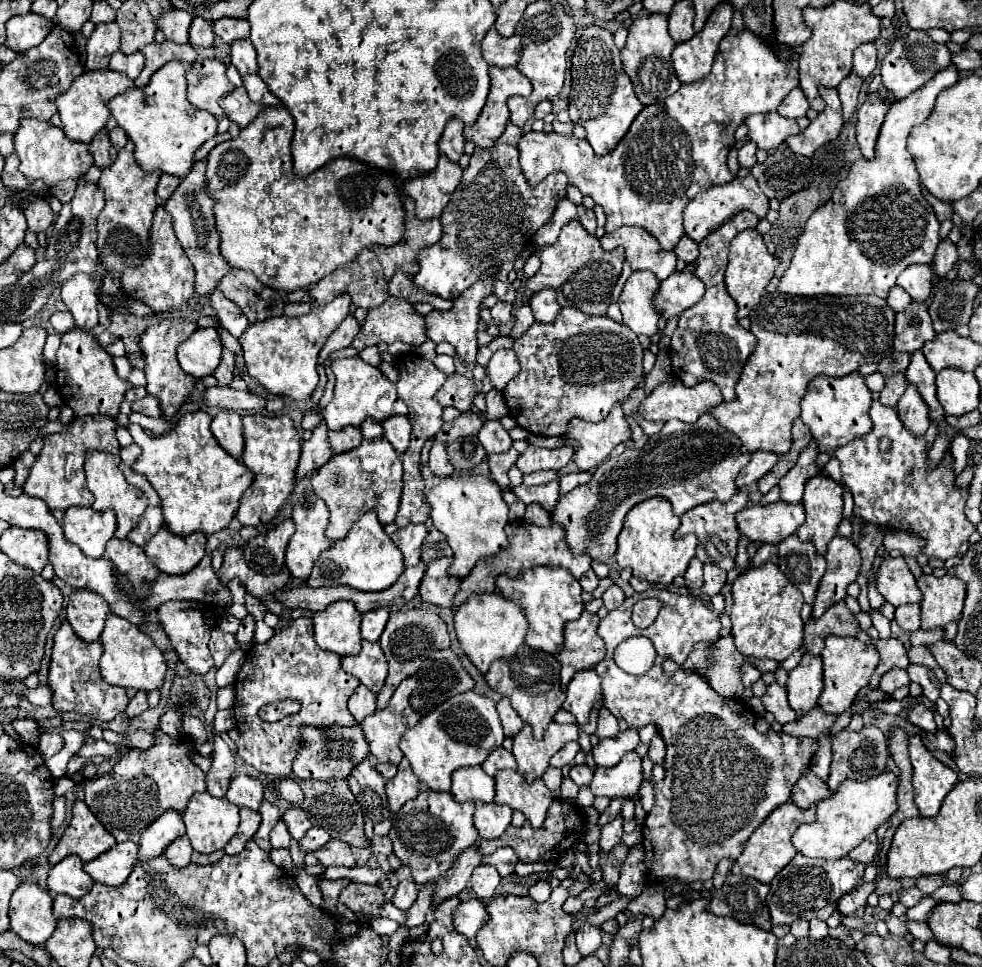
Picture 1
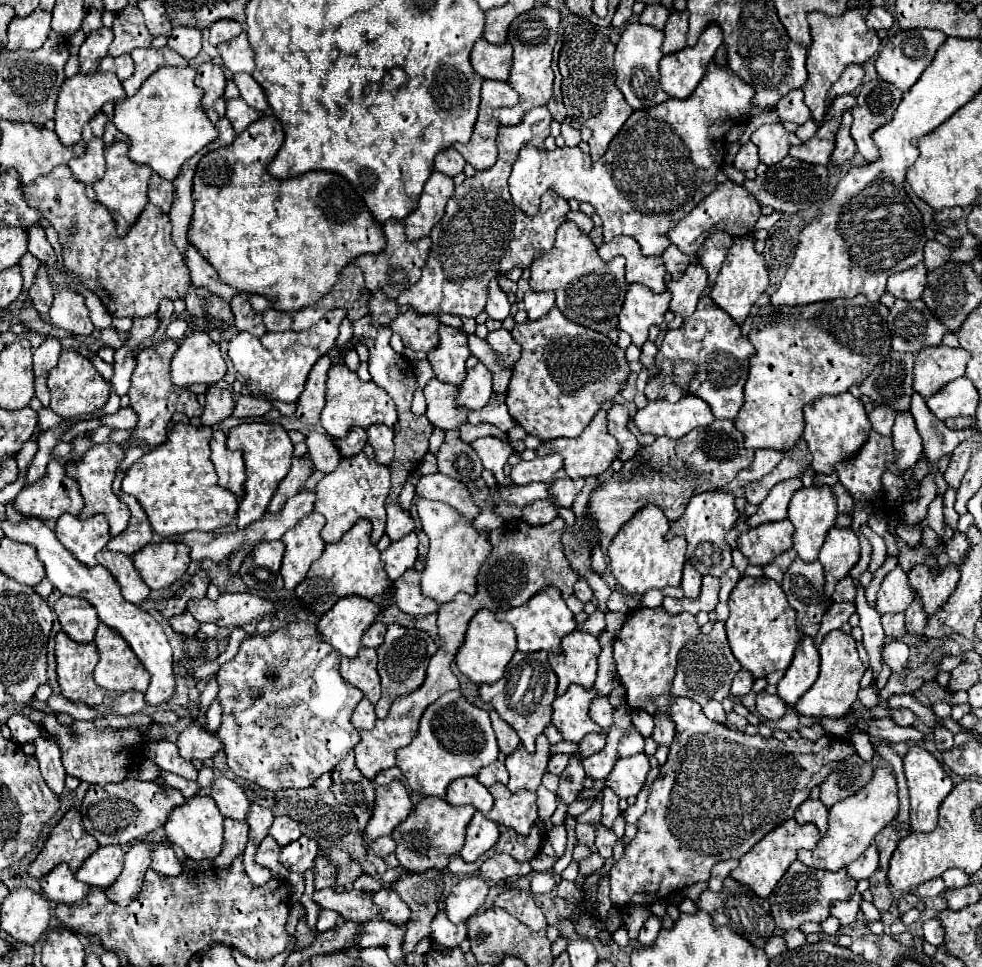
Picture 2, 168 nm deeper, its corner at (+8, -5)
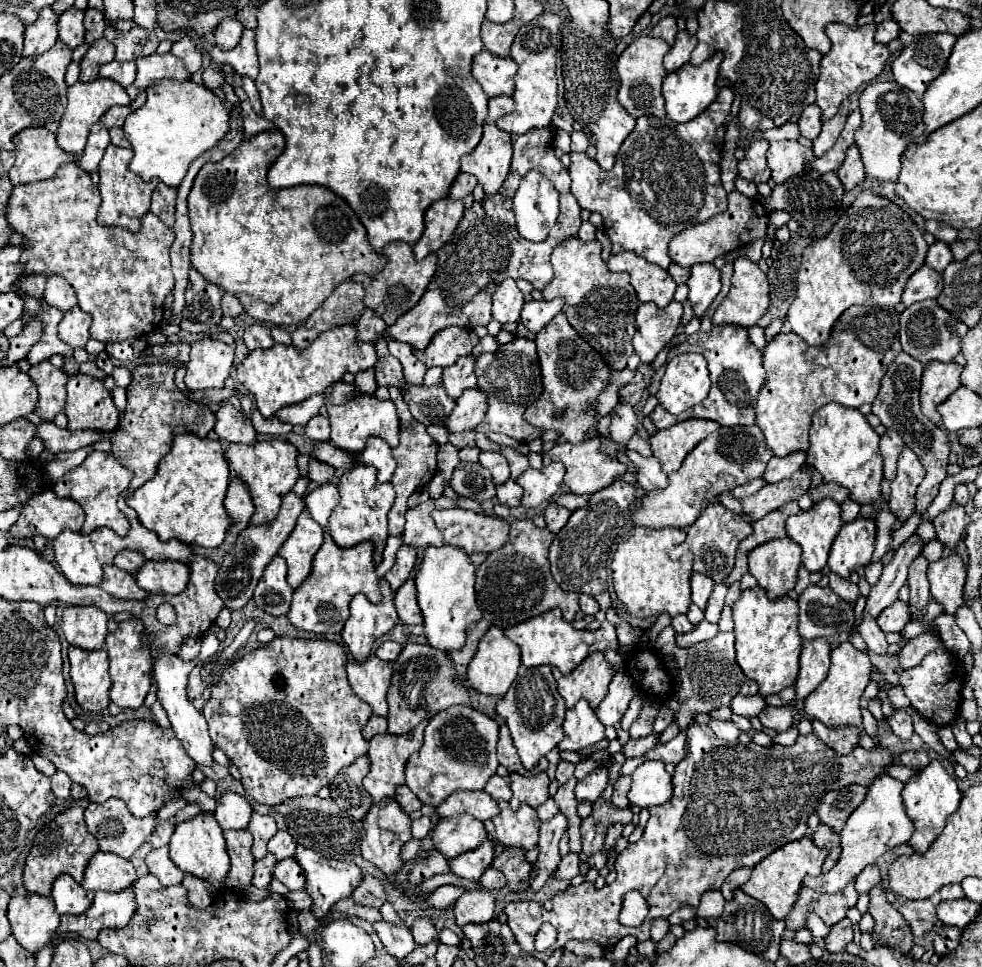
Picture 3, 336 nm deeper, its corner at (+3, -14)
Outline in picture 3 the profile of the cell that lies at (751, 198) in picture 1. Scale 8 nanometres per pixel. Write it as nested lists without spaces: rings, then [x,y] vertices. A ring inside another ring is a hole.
[[[734,190],[728,194],[728,210],[726,212],[716,214],[714,218],[710,218],[710,222],[702,222],[698,226],[684,230],[682,234],[676,234],[670,240],[668,254],[676,264],[690,268],[700,262],[712,262],[718,256],[726,256],[728,252],[734,252],[742,246],[748,246],[750,242],[754,242],[758,238],[764,238],[766,228],[768,228],[768,210],[758,200],[752,200],[744,194],[740,194],[738,190]]]

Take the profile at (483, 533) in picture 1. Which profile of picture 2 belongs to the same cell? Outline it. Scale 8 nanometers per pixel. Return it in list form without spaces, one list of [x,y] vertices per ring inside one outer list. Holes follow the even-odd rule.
[[[417,499],[417,513],[421,519],[421,529],[429,537],[429,553],[425,569],[421,571],[421,595],[441,603],[453,601],[459,591],[469,595],[475,593],[475,577],[485,557],[489,555],[487,533],[477,533],[471,521],[465,521],[451,505],[441,501]]]

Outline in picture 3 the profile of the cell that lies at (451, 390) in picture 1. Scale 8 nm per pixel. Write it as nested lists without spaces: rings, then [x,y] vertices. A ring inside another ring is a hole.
[[[406,384],[402,388],[402,394],[404,394],[406,404],[410,406],[412,416],[426,426],[428,426],[428,422],[444,426],[446,418],[450,416],[450,412],[456,406],[456,402],[446,394],[446,390],[442,386],[426,388],[426,386]]]

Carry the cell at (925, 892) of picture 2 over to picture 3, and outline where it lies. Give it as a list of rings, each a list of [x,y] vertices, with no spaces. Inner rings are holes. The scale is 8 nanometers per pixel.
[[[950,884],[950,886],[944,886],[940,892],[940,900],[954,900],[954,898],[964,898],[964,892],[960,888],[960,884]]]

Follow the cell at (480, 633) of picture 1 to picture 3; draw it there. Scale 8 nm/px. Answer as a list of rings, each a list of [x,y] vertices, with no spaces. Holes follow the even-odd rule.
[[[492,626],[482,636],[474,658],[468,664],[468,682],[482,694],[504,696],[516,678],[518,666],[518,646],[514,646],[498,626]]]

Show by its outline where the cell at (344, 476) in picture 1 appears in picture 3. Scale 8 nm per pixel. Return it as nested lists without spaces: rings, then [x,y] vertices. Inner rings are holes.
[[[356,464],[342,474],[342,478],[338,480],[338,490],[340,490],[340,504],[332,512],[330,524],[328,524],[332,540],[340,548],[350,548],[350,546],[356,546],[364,540],[372,540],[376,546],[374,560],[378,564],[382,560],[382,550],[384,550],[384,544],[388,538],[388,512],[390,512],[390,506],[394,504],[392,484],[390,482],[380,484],[376,480],[374,466]]]

